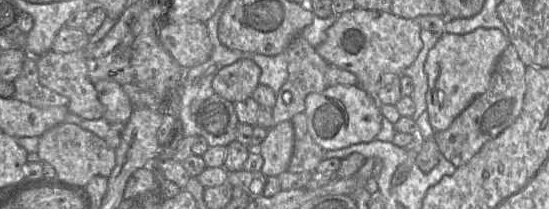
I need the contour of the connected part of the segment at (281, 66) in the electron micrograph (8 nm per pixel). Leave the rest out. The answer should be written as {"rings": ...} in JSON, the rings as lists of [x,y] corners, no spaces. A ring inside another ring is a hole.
{"rings":[[[286,51],[275,55],[267,56],[262,54],[244,54],[250,57],[261,68],[262,72],[259,83],[269,86],[275,93],[278,93],[288,79],[288,54]]]}

